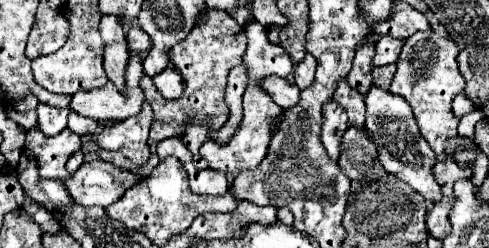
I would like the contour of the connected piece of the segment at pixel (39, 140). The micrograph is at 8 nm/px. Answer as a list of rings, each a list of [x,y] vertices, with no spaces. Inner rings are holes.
[[[64,128],[58,136],[44,136],[40,130],[26,132],[26,150],[34,152],[38,160],[38,172],[42,178],[64,180],[70,172],[64,168],[68,158],[80,150],[82,138],[72,130]]]

